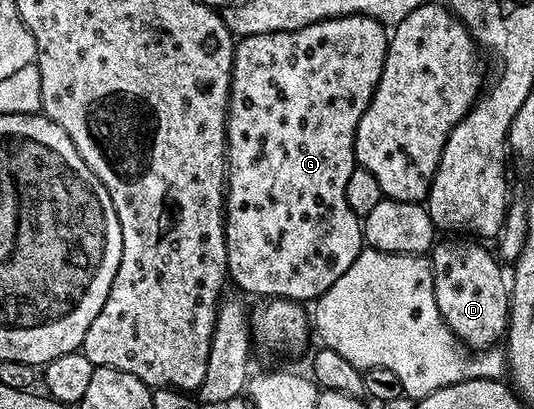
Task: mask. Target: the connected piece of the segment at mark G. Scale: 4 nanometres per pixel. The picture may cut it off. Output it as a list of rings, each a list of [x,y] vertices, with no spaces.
[[[338,16],[332,20],[319,20],[292,32],[253,34],[236,43],[231,67],[231,95],[227,97],[227,178],[225,181],[225,215],[223,233],[227,235],[227,274],[243,292],[252,292],[262,298],[282,298],[300,302],[314,302],[353,266],[365,247],[361,217],[351,209],[345,198],[345,185],[355,169],[355,135],[361,114],[369,106],[383,73],[387,57],[389,32],[377,20],[368,16]]]

